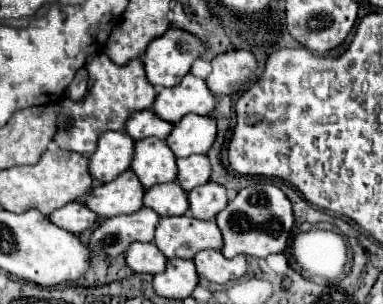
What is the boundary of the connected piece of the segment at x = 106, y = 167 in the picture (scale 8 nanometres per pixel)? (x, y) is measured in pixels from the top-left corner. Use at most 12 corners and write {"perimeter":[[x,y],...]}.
{"perimeter":[[106,132],[88,158],[88,172],[110,182],[130,168],[134,142]]}

